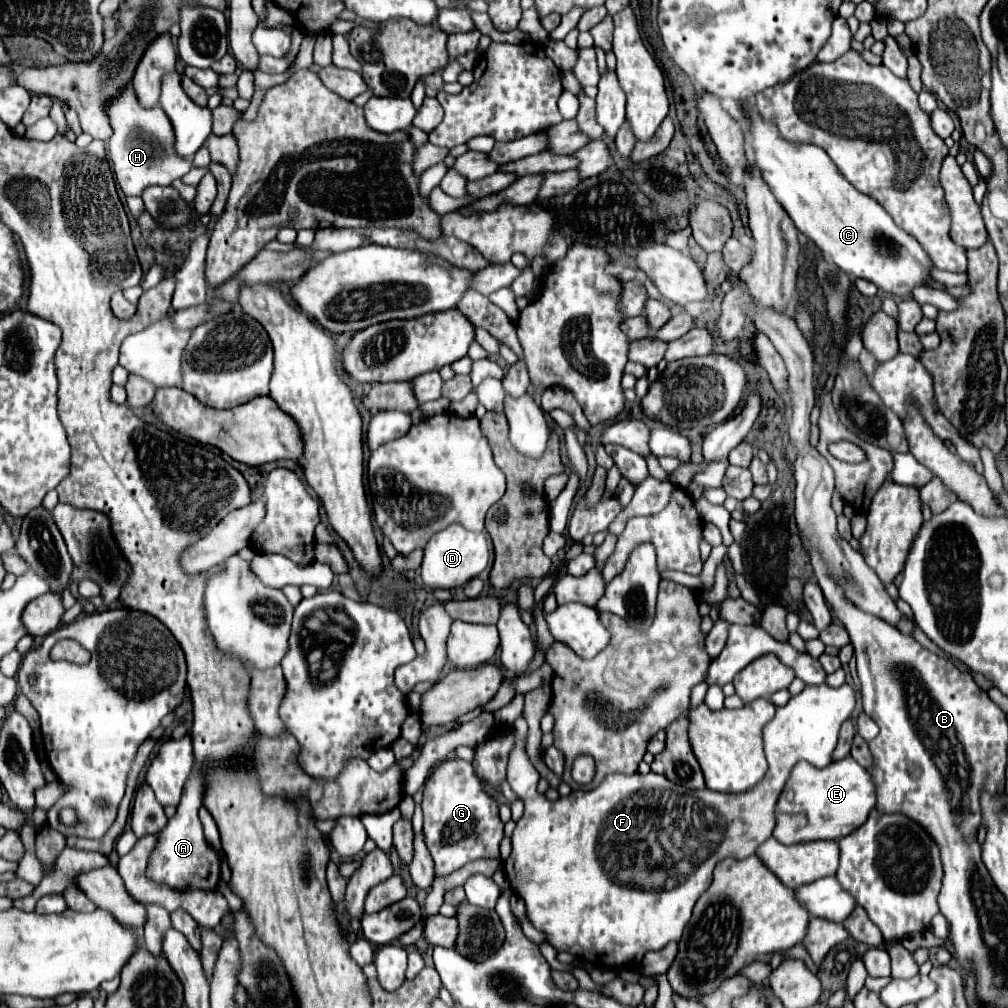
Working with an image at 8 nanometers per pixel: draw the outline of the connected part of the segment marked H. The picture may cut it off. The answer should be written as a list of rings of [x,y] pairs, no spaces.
[[[128,89],[128,93],[120,93],[120,97],[110,103],[108,115],[112,117],[114,129],[108,141],[108,157],[112,161],[112,171],[124,195],[140,197],[146,187],[170,185],[174,179],[190,171],[192,161],[180,161],[180,157],[172,153],[172,125],[160,107],[140,109],[140,105],[136,105],[134,91]]]

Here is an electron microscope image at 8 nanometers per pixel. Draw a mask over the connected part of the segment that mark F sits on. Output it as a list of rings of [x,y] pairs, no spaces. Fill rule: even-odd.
[[[826,683],[808,685],[784,707],[778,707],[774,719],[764,727],[768,773],[756,789],[744,795],[724,795],[710,789],[692,791],[682,785],[672,785],[664,775],[650,771],[648,775],[610,773],[592,791],[580,789],[560,801],[548,801],[537,791],[541,777],[526,751],[512,751],[508,761],[508,783],[524,801],[524,815],[512,833],[512,853],[504,863],[504,871],[514,891],[524,899],[528,919],[536,929],[546,933],[548,943],[556,951],[568,951],[604,967],[636,967],[644,953],[660,951],[670,941],[680,941],[690,921],[694,901],[708,889],[716,863],[724,857],[744,859],[754,855],[772,835],[776,825],[774,809],[794,765],[800,759],[818,769],[830,765],[840,725],[852,715],[854,707],[856,693],[848,683],[836,689]]]

